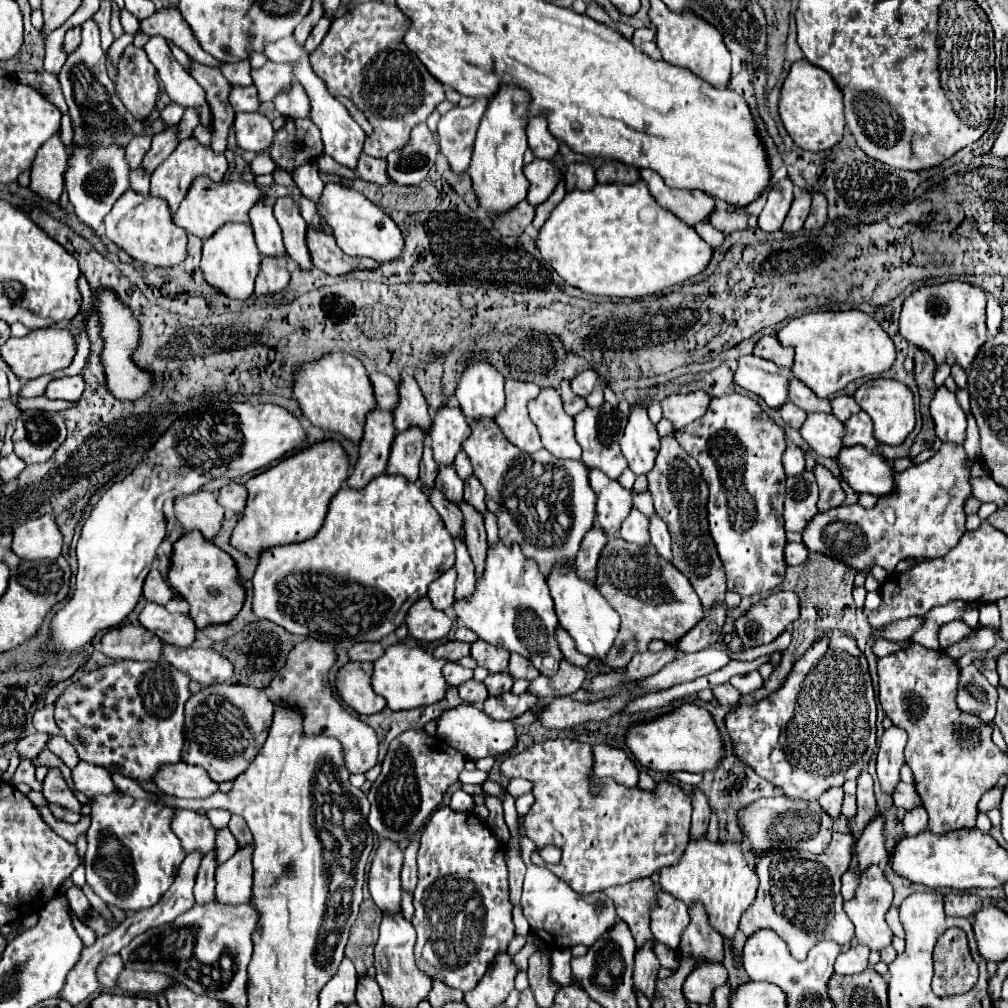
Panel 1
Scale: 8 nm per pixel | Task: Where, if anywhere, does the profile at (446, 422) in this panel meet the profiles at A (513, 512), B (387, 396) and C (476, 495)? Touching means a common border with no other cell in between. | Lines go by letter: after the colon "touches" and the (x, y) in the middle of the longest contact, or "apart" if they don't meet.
A: touches (466, 435)
B: apart
C: apart

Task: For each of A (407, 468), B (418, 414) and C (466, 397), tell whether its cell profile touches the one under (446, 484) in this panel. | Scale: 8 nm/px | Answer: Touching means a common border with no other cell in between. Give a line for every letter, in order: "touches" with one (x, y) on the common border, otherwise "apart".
A: apart
B: apart
C: apart

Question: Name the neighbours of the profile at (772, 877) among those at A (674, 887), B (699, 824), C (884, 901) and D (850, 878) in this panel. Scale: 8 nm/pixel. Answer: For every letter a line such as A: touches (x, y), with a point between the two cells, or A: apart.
A: touches (753, 898)
B: apart
C: touches (849, 918)
D: touches (840, 884)

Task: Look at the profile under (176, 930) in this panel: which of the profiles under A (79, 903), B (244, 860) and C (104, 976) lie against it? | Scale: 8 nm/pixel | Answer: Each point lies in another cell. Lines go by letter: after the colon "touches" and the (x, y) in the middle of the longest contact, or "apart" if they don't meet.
A: apart
B: touches (230, 903)
C: touches (121, 960)

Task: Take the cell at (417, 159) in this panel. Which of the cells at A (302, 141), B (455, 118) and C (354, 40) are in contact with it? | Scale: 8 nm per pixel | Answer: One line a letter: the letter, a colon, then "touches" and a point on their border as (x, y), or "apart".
A: apart
B: touches (437, 141)
C: touches (407, 140)

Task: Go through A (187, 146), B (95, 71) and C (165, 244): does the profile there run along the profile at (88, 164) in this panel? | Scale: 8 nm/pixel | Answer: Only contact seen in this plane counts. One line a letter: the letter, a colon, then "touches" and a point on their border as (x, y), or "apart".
A: apart
B: touches (112, 143)
C: touches (112, 207)

